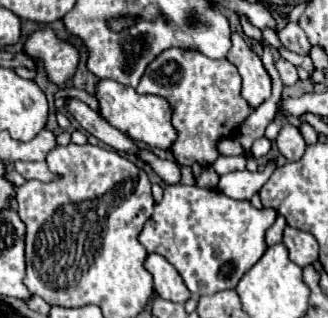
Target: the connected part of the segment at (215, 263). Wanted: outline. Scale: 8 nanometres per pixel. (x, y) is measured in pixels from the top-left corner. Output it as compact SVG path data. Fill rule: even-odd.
M166 186L164 198L154 204L152 216L146 220L142 232L138 234L138 240L144 244L148 252L164 256L182 276L188 290L196 296L204 294L216 294L222 290L232 290L238 286L240 278L260 260L266 246L266 230L274 224L278 216L278 210L274 208L254 208L250 200L234 200L226 194L210 188L200 186Z

